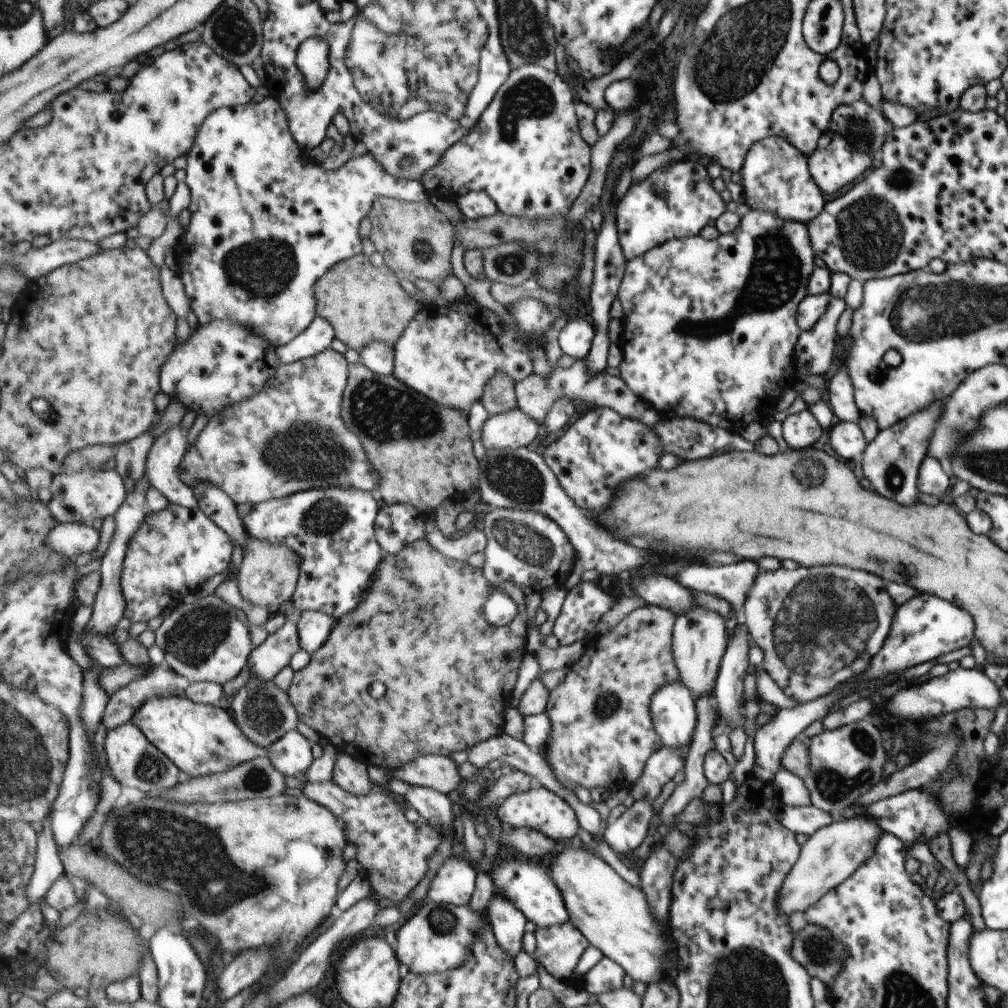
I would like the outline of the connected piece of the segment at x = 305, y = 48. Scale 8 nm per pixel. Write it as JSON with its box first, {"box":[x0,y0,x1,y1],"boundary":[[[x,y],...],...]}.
{"box":[297,38,330,89],"boundary":[[[325,38],[305,40],[297,53],[297,64],[306,76],[306,83],[317,89],[324,83],[330,69],[330,47]]]}

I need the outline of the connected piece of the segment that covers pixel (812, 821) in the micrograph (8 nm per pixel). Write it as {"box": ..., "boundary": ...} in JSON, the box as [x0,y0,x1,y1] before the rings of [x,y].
{"box":[777,804,833,834],"boundary":[[[809,804],[804,807],[783,806],[777,813],[777,820],[785,828],[797,834],[813,834],[817,829],[833,821],[828,812]]]}

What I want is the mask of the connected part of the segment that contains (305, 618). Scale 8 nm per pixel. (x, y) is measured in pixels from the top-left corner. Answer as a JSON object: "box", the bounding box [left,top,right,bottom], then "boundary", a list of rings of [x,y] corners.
{"box":[296,611,337,654],"boundary":[[[305,611],[298,615],[296,621],[302,649],[313,654],[332,635],[337,620],[323,611]]]}

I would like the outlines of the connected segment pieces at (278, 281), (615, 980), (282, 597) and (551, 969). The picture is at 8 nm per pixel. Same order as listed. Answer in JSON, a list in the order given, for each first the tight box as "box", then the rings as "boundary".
[{"box":[178,96,427,348],"boundary":[[[271,96],[258,103],[249,103],[243,106],[223,107],[217,109],[200,128],[196,143],[187,155],[186,183],[192,192],[191,220],[183,241],[178,245],[179,275],[183,279],[188,297],[191,301],[192,312],[197,316],[199,324],[206,325],[216,322],[217,319],[233,319],[243,323],[246,327],[253,327],[258,335],[270,340],[270,345],[276,348],[286,345],[303,334],[316,319],[316,292],[317,282],[327,271],[331,271],[341,261],[353,258],[363,252],[363,240],[359,234],[359,226],[365,216],[369,216],[372,206],[381,196],[386,195],[402,201],[421,202],[427,199],[427,190],[419,180],[397,178],[387,172],[387,169],[376,159],[376,156],[367,152],[361,156],[351,157],[343,167],[335,170],[325,170],[321,163],[311,160],[307,152],[293,136],[288,114],[283,105]]]},{"box":[583,957,626,997],"boundary":[[[603,957],[583,979],[583,986],[591,997],[623,989],[626,970],[616,960]]]},{"box":[238,534,302,610],"boundary":[[[248,534],[244,559],[240,566],[238,581],[242,595],[253,605],[263,609],[276,610],[285,606],[287,600],[298,587],[301,574],[302,558],[289,545],[270,543],[268,540],[259,540]]]},{"box":[534,922,591,978],"boundary":[[[571,922],[552,927],[538,927],[538,940],[534,952],[538,962],[551,975],[559,978],[573,978],[576,968],[591,942]]]}]

